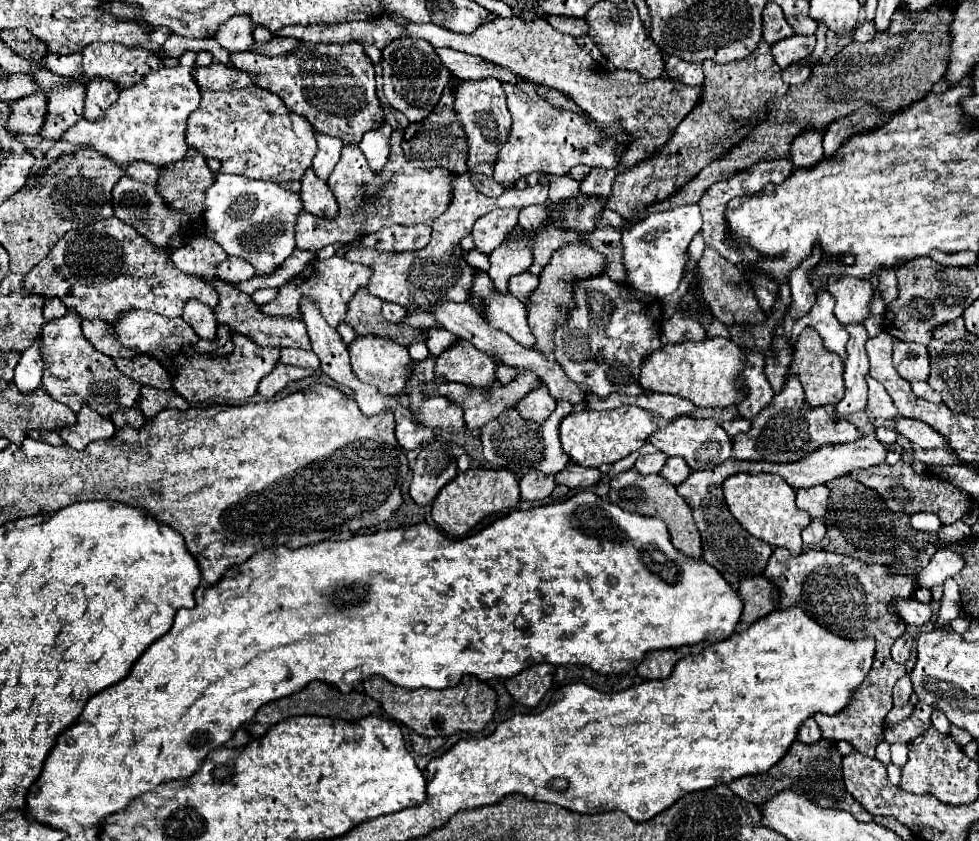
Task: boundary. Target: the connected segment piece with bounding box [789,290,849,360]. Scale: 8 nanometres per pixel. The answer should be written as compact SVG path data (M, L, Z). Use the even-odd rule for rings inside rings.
M819 290L817 292L817 302L813 304L813 308L795 322L795 330L789 336L789 342L797 340L797 332L801 332L803 328L811 326L813 330L817 330L817 334L823 340L823 346L837 354L839 358L847 360L847 352L845 352L845 344L847 344L847 330L845 326L835 318L833 314L833 306L835 306L835 298L831 298L831 294L827 290Z

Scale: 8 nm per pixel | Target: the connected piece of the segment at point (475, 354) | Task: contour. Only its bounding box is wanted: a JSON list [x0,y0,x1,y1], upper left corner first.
[435,340,495,388]

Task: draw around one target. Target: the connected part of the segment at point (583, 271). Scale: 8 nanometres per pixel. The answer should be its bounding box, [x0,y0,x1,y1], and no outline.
[527,244,605,354]

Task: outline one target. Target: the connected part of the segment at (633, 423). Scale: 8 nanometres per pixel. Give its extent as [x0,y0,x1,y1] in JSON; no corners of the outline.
[559,406,659,468]

